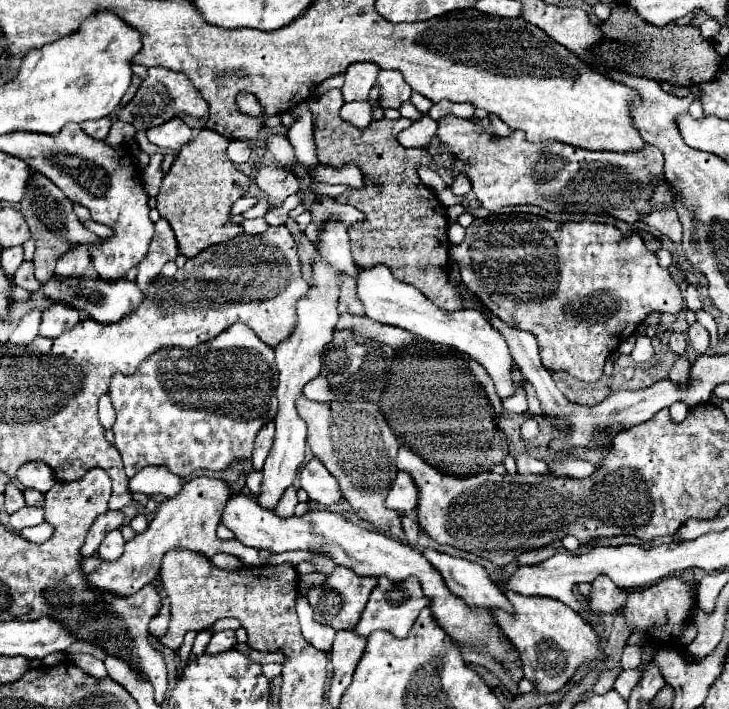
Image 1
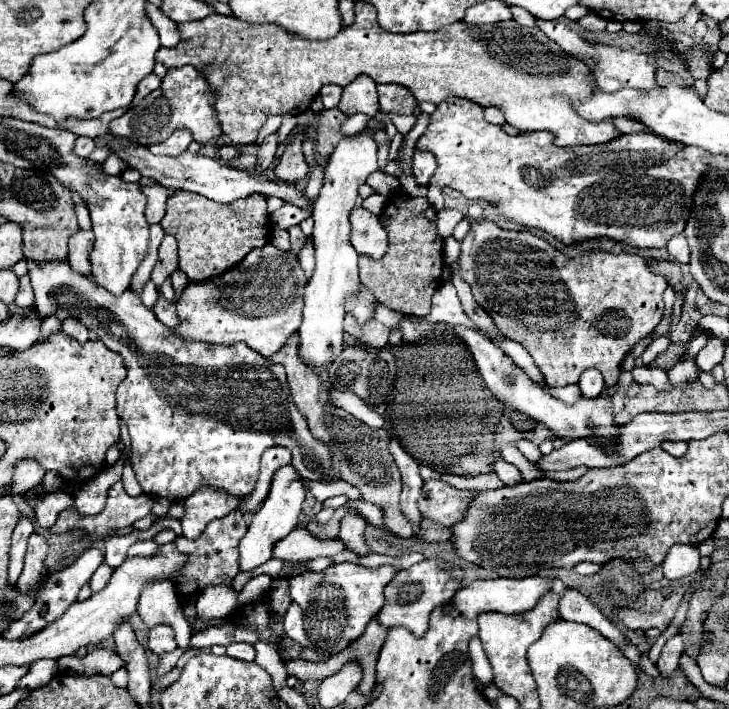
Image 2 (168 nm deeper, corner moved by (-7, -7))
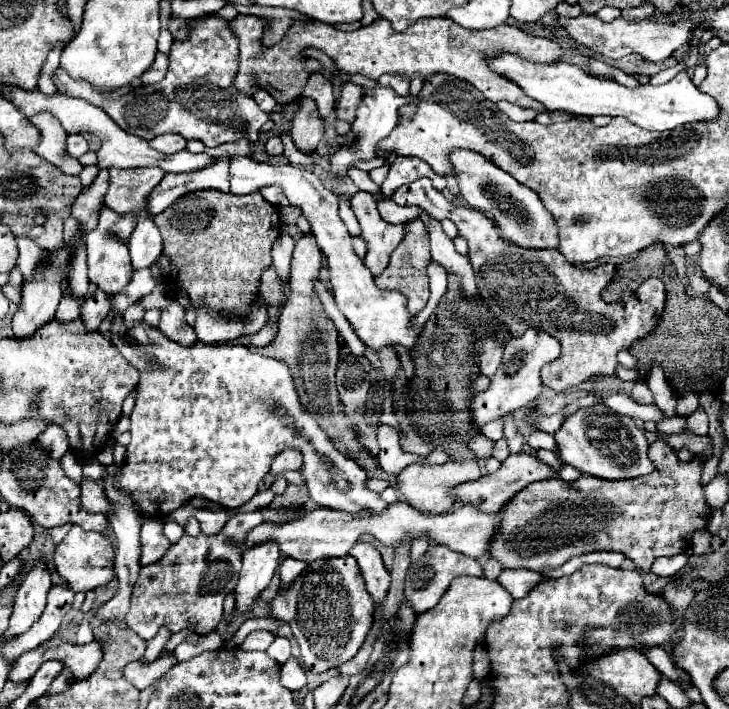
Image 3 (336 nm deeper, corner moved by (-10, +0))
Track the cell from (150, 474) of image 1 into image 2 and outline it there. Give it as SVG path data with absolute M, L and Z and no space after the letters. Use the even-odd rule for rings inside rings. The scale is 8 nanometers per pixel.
M196 491L196 495L184 499L186 515L182 535L188 539L198 539L212 519L228 515L238 507L238 503L240 499L228 499L224 491Z

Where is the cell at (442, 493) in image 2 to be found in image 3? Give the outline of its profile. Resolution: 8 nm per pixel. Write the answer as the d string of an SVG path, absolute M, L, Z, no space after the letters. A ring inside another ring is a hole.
M517 452L517 454L509 454L509 458L501 464L501 468L497 472L485 474L479 480L473 480L471 484L457 484L455 488L451 488L451 492L455 492L455 500L459 504L475 504L475 508L479 508L479 512L497 512L509 498L515 496L515 492L519 492L521 488L525 488L531 482L545 480L551 476L555 476L553 466L545 464L541 458L537 458L537 454Z

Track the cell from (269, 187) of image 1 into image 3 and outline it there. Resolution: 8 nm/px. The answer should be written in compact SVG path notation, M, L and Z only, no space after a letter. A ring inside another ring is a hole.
M301 98L299 110L293 116L291 136L297 150L311 154L323 138L323 120L319 118L317 104L313 98Z

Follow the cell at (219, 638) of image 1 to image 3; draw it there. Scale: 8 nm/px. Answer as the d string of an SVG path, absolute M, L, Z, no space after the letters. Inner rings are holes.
M257 630L257 632L251 632L251 634L243 640L241 648L243 648L245 652L249 652L249 650L259 650L259 652L265 652L265 650L271 646L271 642L273 642L273 640L275 640L275 636L273 636L271 632Z

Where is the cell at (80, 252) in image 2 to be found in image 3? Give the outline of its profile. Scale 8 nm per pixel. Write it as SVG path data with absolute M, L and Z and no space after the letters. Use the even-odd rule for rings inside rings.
M101 170L93 180L93 184L77 196L71 208L71 216L83 226L85 232L91 232L97 226L99 208L103 206L103 196L107 192L107 186L109 186L109 172Z

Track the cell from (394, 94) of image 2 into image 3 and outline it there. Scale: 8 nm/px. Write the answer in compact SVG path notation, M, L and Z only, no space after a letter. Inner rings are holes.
M383 74L383 76L379 78L379 84L393 88L397 96L409 96L409 82L407 82L405 78L401 78L401 76L391 76L391 74Z

